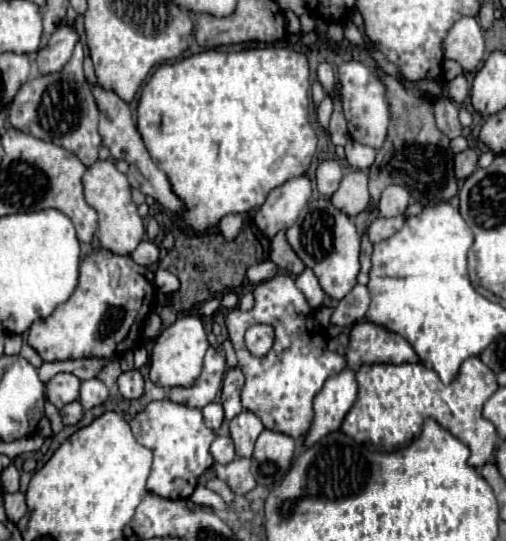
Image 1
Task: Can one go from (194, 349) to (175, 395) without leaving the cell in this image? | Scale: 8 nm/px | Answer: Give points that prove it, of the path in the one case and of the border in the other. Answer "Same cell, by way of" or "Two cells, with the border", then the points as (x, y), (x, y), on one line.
Two cells, with the border (168, 390), (176, 386), (191, 386), (191, 383), (194, 383), (195, 379), (199, 378), (203, 359), (212, 344)

